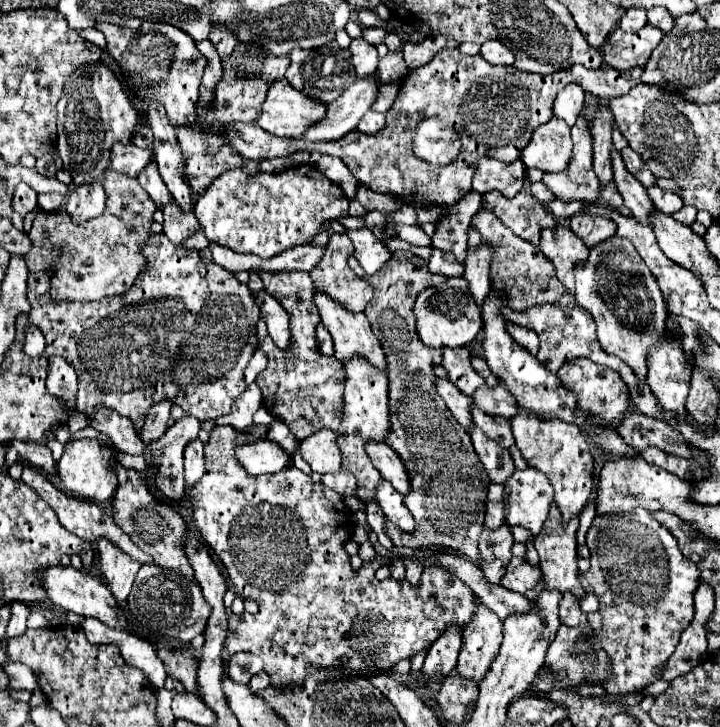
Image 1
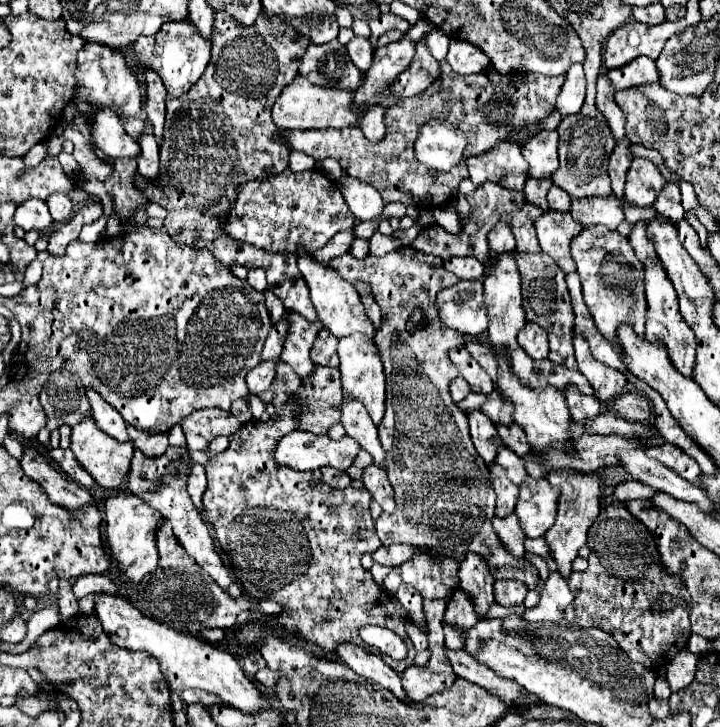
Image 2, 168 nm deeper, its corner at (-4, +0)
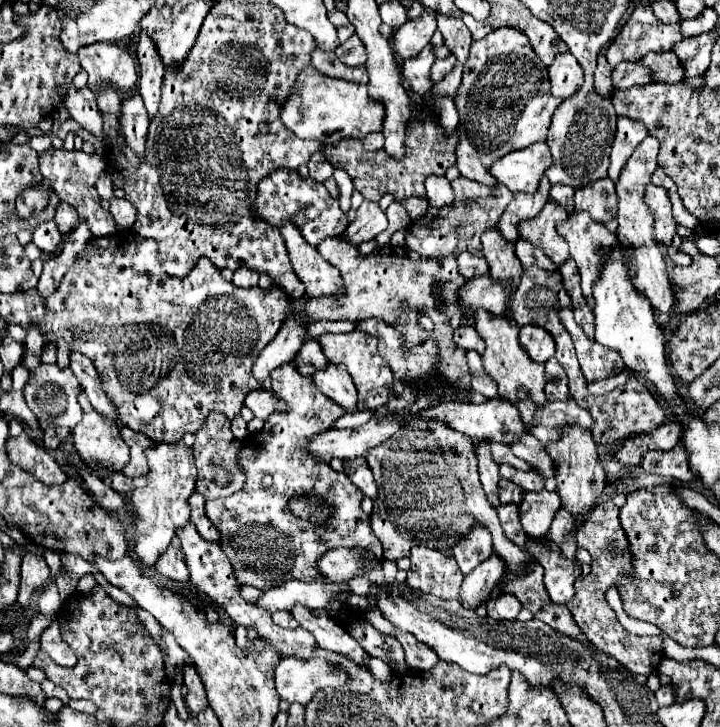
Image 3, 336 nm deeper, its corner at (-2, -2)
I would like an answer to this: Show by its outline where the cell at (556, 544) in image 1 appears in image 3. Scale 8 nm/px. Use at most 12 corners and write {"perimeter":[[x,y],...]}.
{"perimeter":[[567,427],[547,445],[575,529],[607,485],[593,435]]}

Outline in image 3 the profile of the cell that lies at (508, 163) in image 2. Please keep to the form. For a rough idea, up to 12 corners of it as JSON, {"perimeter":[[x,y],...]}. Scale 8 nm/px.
{"perimeter":[[521,31],[473,43],[455,95],[461,175],[545,141],[547,69]]}

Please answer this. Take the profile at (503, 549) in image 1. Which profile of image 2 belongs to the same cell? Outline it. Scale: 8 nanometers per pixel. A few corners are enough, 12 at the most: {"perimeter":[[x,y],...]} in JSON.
{"perimeter":[[517,515],[493,517],[493,529],[515,555],[525,553]]}

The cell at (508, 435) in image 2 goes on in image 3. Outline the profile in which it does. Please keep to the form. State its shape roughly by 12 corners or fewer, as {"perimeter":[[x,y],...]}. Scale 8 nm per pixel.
{"perimeter":[[533,435],[511,445],[517,457],[531,463],[541,475],[553,477],[546,447]]}

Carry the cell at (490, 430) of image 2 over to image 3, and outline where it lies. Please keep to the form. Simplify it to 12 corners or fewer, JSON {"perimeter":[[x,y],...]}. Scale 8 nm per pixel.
{"perimeter":[[477,441],[479,475],[485,495],[497,507],[499,463],[489,441]]}

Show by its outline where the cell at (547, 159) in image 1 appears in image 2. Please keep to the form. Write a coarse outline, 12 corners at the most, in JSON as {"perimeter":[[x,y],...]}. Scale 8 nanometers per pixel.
{"perimeter":[[557,131],[523,143],[529,177],[543,179],[559,167]]}

